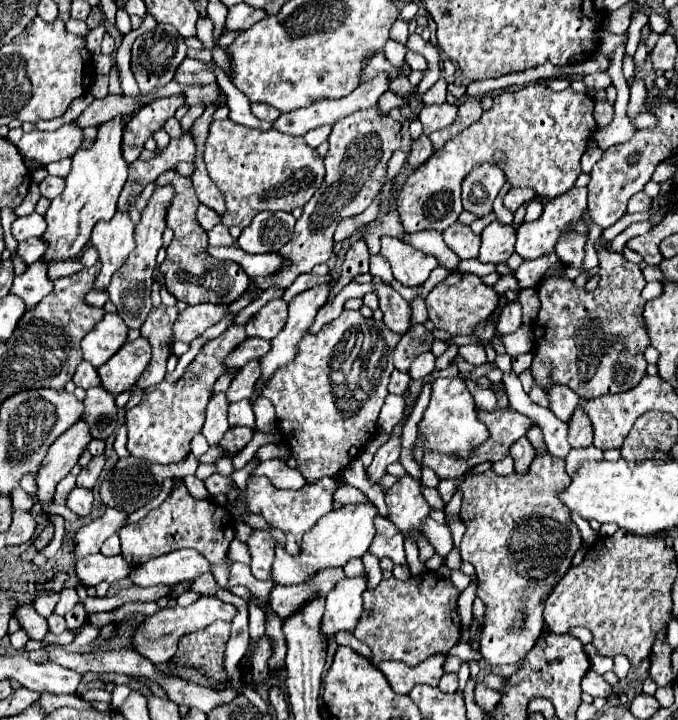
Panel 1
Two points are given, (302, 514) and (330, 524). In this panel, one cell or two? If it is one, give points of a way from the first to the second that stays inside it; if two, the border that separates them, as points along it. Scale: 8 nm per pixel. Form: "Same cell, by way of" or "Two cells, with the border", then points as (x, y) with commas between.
Two cells, with the border (285, 548), (289, 555), (297, 556), (304, 536), (320, 522), (323, 515), (334, 510)

